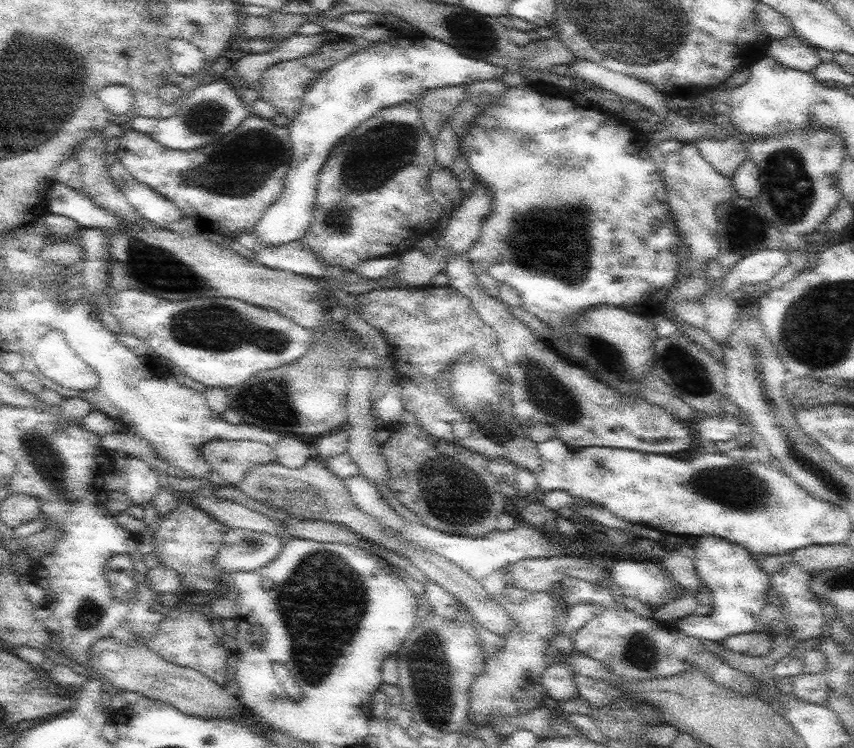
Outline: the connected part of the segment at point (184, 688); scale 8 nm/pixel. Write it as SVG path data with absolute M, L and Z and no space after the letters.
M110 635L108 638L100 638L93 644L89 661L91 667L105 676L107 682L112 683L115 688L139 692L145 698L170 703L184 714L226 720L246 720L252 714L238 701L235 689L220 686L198 670L168 662L146 645L125 643Z

